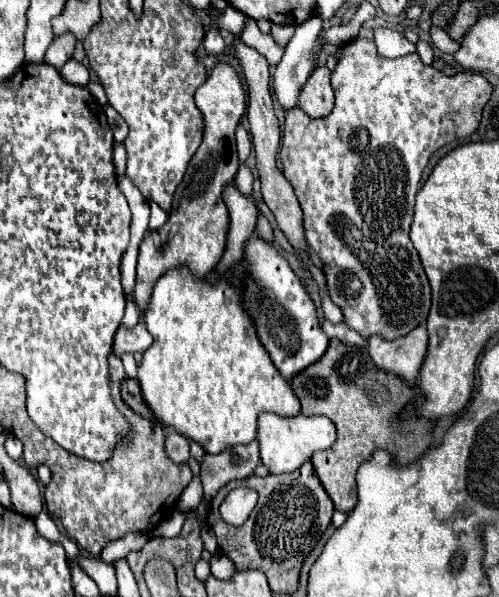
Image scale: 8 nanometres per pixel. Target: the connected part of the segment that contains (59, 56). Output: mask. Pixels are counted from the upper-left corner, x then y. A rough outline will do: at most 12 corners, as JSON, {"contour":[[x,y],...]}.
{"contour":[[56,36],[44,62],[60,68],[72,56],[76,36]]}

